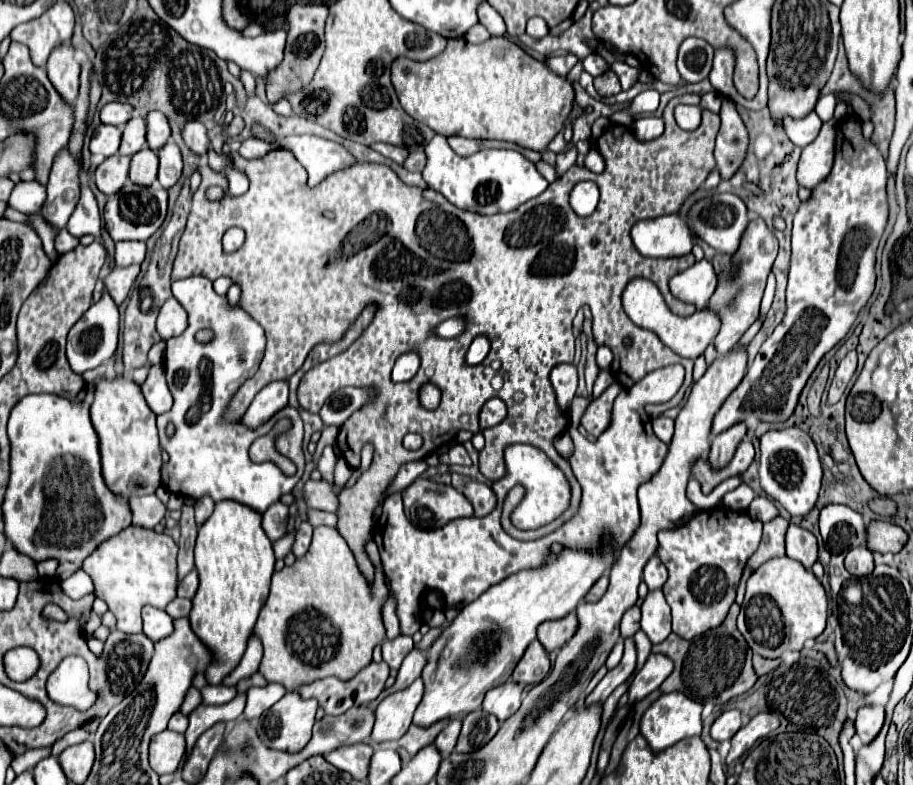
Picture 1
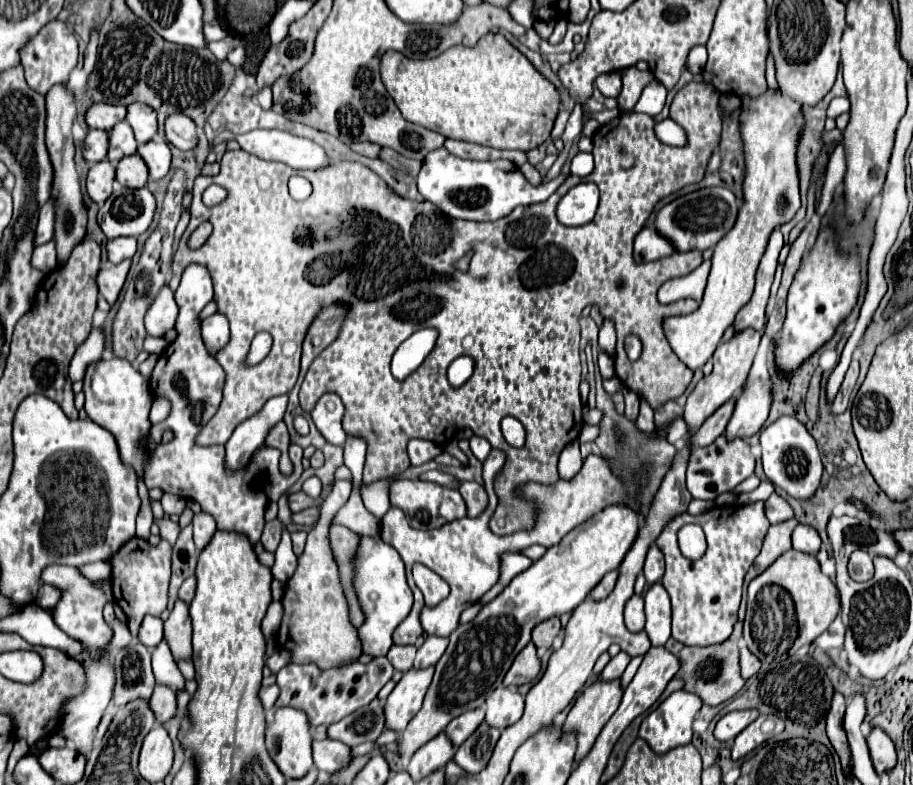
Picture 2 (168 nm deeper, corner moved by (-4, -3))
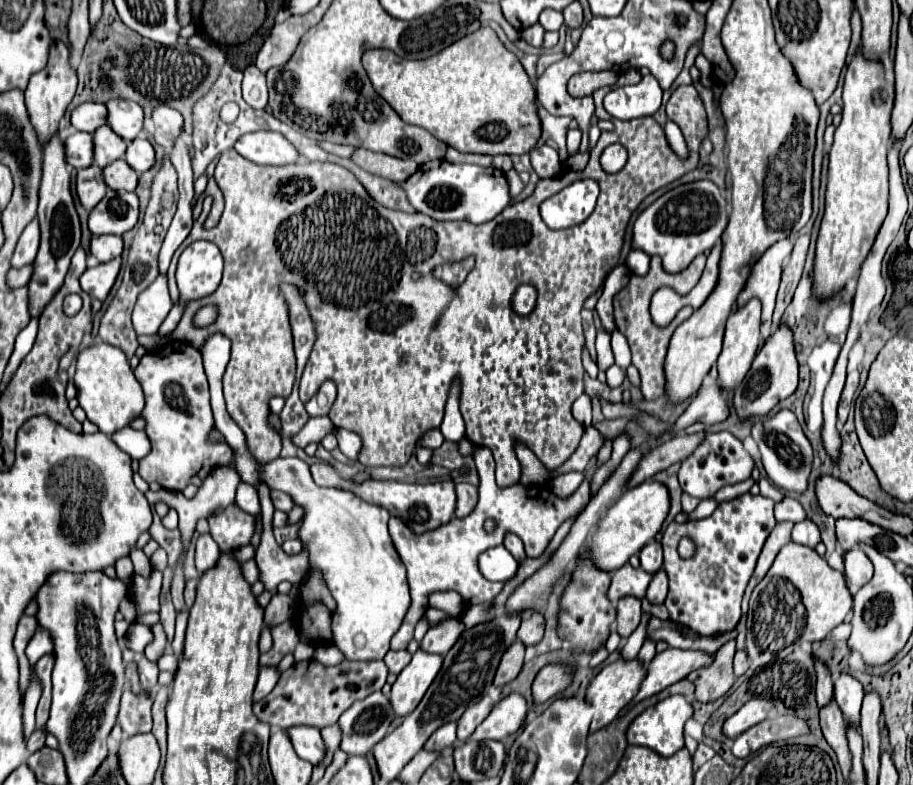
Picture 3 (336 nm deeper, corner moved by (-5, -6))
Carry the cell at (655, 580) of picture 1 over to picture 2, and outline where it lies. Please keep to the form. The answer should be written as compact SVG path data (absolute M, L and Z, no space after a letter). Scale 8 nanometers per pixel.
M652 545L648 549L646 561L644 561L644 575L646 575L646 581L650 585L654 585L656 581L660 581L660 577L664 575L664 555L658 551L656 545Z

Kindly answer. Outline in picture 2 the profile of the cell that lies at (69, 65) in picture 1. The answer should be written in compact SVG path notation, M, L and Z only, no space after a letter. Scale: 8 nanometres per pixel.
M56 85L46 95L46 147L52 159L54 167L54 185L52 185L52 199L54 199L54 211L56 211L56 223L54 223L54 243L56 243L56 255L58 263L66 263L72 249L84 239L86 235L86 209L82 201L80 191L80 179L74 163L74 143L72 143L72 123L76 119L76 103L74 97L68 93L64 85Z

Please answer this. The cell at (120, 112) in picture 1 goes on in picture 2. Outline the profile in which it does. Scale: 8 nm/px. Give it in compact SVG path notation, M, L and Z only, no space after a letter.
M96 103L92 107L88 107L84 121L90 129L102 129L102 131L110 131L116 123L124 121L126 117L126 107L122 105L108 105L108 103Z

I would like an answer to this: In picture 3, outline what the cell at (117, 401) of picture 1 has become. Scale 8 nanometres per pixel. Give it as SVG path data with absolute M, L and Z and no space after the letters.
M97 344L93 348L81 350L77 356L77 370L73 380L77 386L79 406L85 410L87 418L107 436L113 436L117 430L129 426L135 418L141 416L145 408L141 384L137 382L127 356L115 346Z

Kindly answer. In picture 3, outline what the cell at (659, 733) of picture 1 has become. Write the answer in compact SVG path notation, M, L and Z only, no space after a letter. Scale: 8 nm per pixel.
M675 694L639 714L627 730L629 744L655 750L661 756L673 756L685 746L683 726L693 716L693 706L685 696Z

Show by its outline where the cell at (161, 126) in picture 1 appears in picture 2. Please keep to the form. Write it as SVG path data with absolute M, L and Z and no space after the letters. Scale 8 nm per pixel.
M130 103L126 111L128 111L126 121L132 127L138 143L146 143L148 139L156 135L158 123L156 123L156 111L152 111L152 107L142 105L142 103Z

